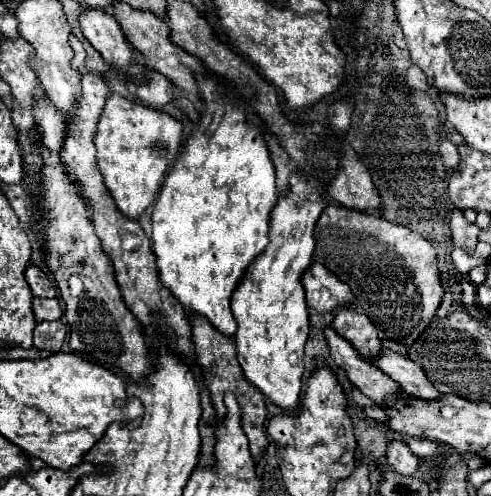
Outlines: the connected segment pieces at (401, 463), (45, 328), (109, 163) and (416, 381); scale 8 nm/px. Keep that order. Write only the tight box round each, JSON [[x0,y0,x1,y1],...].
[[387,441,419,475],[33,319,67,353],[93,93,183,219],[375,353,441,401]]

